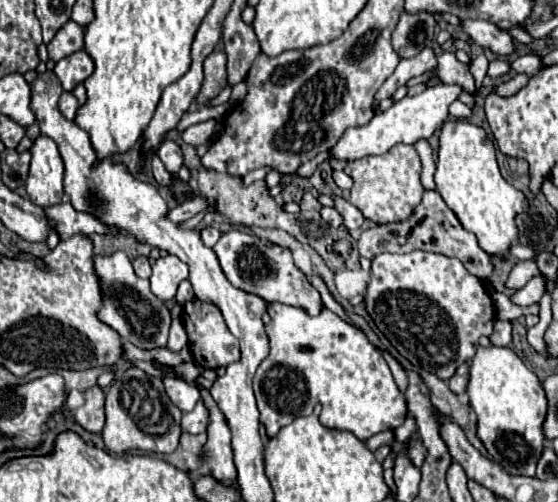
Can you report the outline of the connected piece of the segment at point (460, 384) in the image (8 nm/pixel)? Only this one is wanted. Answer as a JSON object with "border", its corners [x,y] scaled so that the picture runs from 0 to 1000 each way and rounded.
{"border":[[[828,727],[828,731],[814,743],[814,751],[803,759],[803,767],[806,767],[806,775],[810,775],[817,787],[824,787],[824,783],[835,783],[839,755],[842,755],[842,731],[839,731],[839,727]]]}

